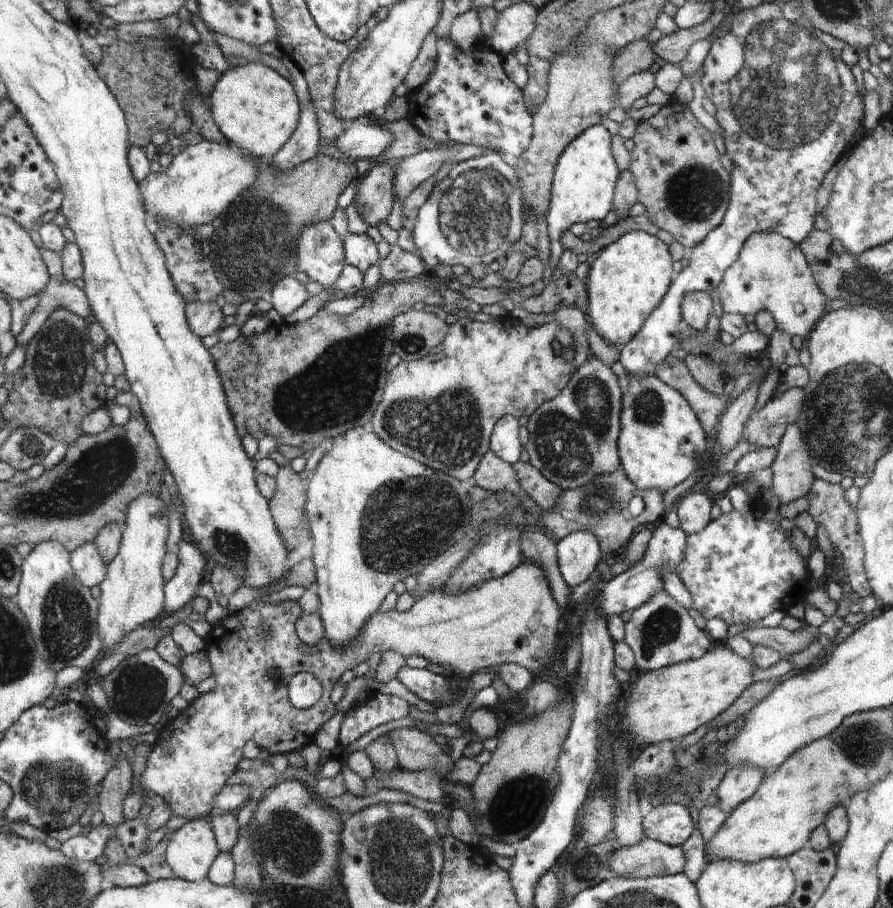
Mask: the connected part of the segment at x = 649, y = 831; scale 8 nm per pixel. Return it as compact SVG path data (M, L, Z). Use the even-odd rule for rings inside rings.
M680 804L655 806L642 820L642 830L648 839L682 847L696 826L695 815Z

